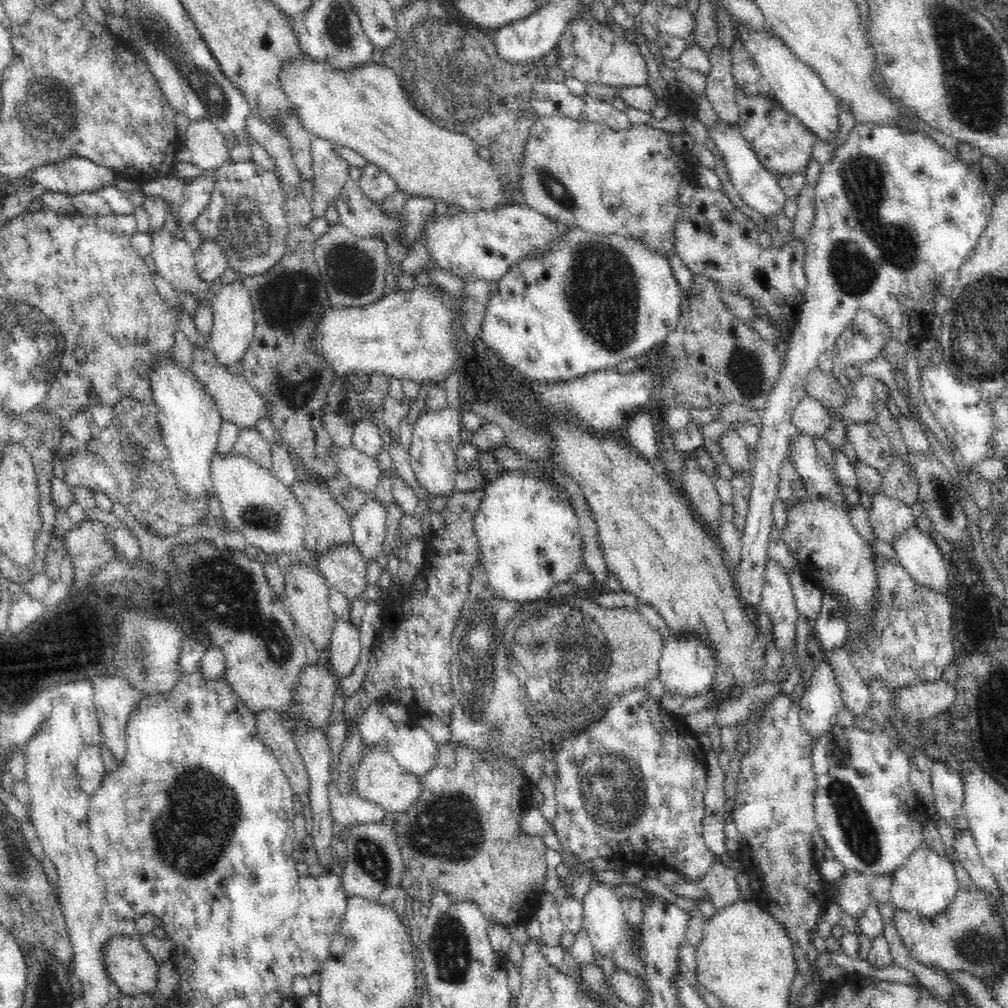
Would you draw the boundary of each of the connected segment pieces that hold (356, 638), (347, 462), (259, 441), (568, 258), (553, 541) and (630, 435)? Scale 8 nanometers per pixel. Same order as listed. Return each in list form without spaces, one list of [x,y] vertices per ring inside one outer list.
[[[336,618],[336,624],[330,632],[331,668],[339,677],[352,674],[360,658],[360,627],[342,618]]]
[[[334,445],[334,453],[337,454],[340,474],[353,482],[360,492],[366,492],[368,497],[374,498],[382,476],[378,468],[377,456],[370,457],[356,448],[344,449],[336,445]]]
[[[240,428],[231,453],[243,459],[252,460],[263,468],[272,468],[272,444],[256,428]]]
[[[578,228],[566,229],[557,247],[554,248],[553,255],[520,260],[513,267],[510,267],[500,280],[493,282],[489,292],[489,299],[485,304],[484,318],[481,322],[478,338],[482,339],[482,342],[488,348],[492,348],[506,366],[514,368],[518,374],[522,374],[522,376],[526,376],[526,378],[530,378],[534,382],[540,382],[540,384],[553,381],[571,381],[601,370],[616,370],[616,366],[628,360],[628,358],[644,360],[644,355],[649,350],[652,350],[656,344],[665,342],[667,334],[676,328],[681,315],[682,290],[678,286],[678,282],[676,282],[676,278],[672,274],[672,266],[668,264],[665,256],[649,251],[644,245],[623,239],[618,235],[590,236],[586,234],[586,231],[578,230]]]
[[[504,471],[499,478],[486,483],[484,490],[484,500],[480,505],[480,512],[478,512],[478,518],[476,519],[476,533],[478,533],[480,543],[479,558],[483,560],[483,567],[487,574],[488,589],[494,589],[494,593],[502,599],[526,602],[528,600],[536,600],[547,595],[551,588],[558,586],[560,582],[566,582],[569,580],[578,569],[580,562],[583,562],[582,552],[583,546],[580,543],[581,533],[579,529],[578,518],[575,514],[575,510],[570,500],[567,500],[564,495],[560,494],[552,485],[547,484],[542,478],[536,478],[532,476],[525,476],[522,471]]]
[[[642,408],[638,409],[626,422],[622,430],[628,444],[640,457],[656,465],[659,442],[654,430],[654,421]]]

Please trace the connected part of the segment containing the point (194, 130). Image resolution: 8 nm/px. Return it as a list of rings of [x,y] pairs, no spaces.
[[[200,120],[190,122],[186,130],[186,139],[182,142],[190,151],[192,164],[204,169],[206,173],[211,173],[220,168],[229,158],[231,149],[227,147],[225,136],[210,122],[210,120]]]

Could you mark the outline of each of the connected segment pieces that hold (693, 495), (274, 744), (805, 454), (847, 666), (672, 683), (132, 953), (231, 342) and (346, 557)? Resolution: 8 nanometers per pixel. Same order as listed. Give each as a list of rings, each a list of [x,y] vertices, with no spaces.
[[[693,456],[688,460],[688,472],[686,472],[686,491],[690,497],[690,506],[694,509],[698,519],[706,525],[709,532],[718,539],[717,533],[722,520],[722,506],[720,496],[714,485],[714,477],[703,472]]]
[[[274,711],[255,713],[258,736],[279,760],[296,795],[308,794],[308,771],[293,742],[292,732]]]
[[[794,429],[789,439],[790,459],[794,466],[798,467],[798,473],[804,480],[809,495],[819,496],[818,500],[840,505],[844,513],[850,516],[850,510],[854,506],[848,505],[846,496],[842,494],[842,488],[832,476],[832,470],[825,467],[818,457],[815,438]]]
[[[839,647],[834,649],[828,660],[845,705],[854,717],[866,715],[872,706],[870,691],[852,664],[850,655],[843,653],[843,649]]]
[[[669,632],[666,634],[663,653],[659,660],[659,681],[668,694],[682,697],[698,696],[711,692],[717,678],[717,645],[709,639],[709,632]]]
[[[120,936],[106,948],[110,977],[124,996],[148,995],[158,990],[158,962],[134,937]]]
[[[239,279],[226,285],[222,284],[211,300],[213,311],[213,327],[208,336],[207,348],[226,367],[240,364],[244,353],[249,349],[254,340],[255,308],[250,296],[249,288]]]
[[[356,545],[331,548],[316,555],[316,561],[326,586],[336,588],[349,602],[366,592],[367,562]]]

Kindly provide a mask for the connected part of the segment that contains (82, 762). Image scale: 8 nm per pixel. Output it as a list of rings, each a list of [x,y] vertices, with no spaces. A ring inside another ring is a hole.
[[[86,746],[77,760],[77,769],[79,772],[78,782],[82,790],[92,796],[107,772],[100,757],[100,748]]]

